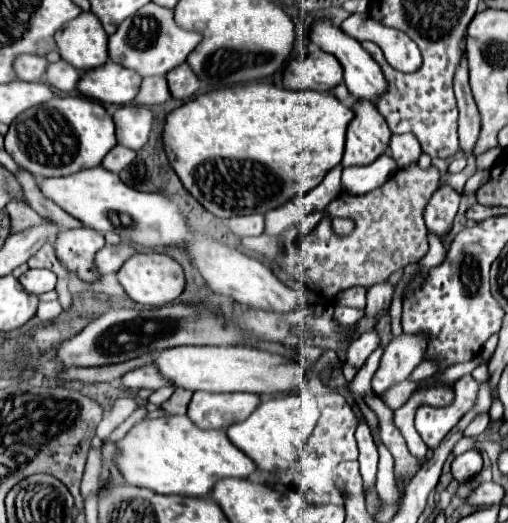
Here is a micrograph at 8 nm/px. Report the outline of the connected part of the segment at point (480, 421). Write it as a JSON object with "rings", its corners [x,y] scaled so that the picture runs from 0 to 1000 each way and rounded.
{"rings":[[[963,792],[941,793],[915,820],[913,836],[937,837],[965,813]]]}

